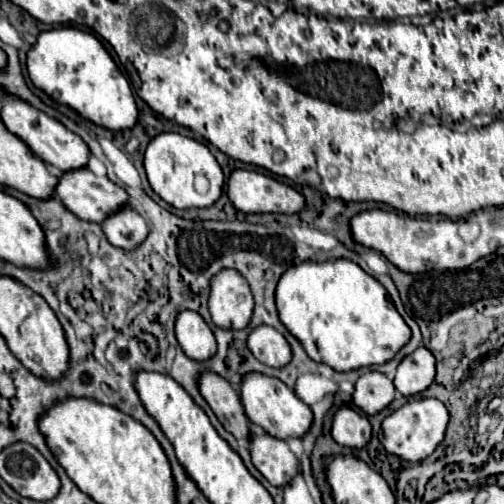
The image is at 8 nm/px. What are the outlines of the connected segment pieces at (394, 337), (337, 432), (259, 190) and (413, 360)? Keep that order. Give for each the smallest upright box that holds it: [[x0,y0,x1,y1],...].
[[276,259,412,371],[332,407,372,449],[228,169,304,213],[394,347,434,397]]

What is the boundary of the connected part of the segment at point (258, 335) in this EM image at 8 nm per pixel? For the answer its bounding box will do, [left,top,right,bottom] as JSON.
[248,325,292,367]

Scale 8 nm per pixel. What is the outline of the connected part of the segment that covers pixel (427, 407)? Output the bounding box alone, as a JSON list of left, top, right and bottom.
[382,399,448,463]

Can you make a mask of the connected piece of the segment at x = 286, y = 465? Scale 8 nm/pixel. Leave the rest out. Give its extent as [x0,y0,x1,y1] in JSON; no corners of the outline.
[250,435,300,487]

